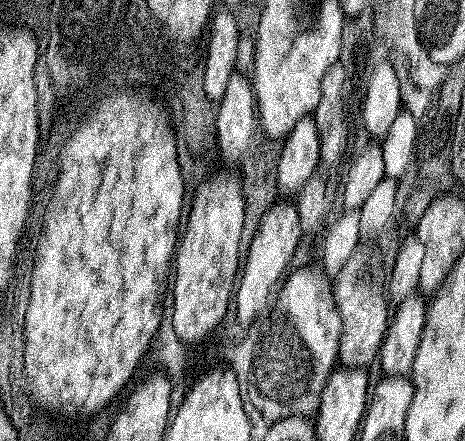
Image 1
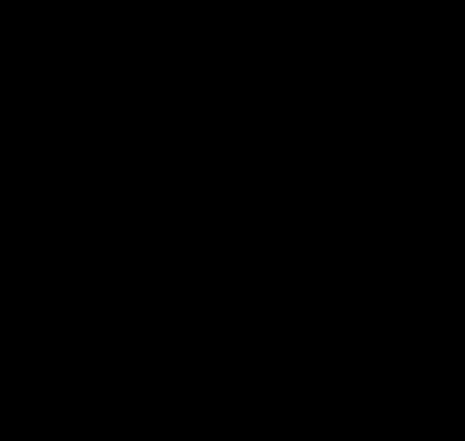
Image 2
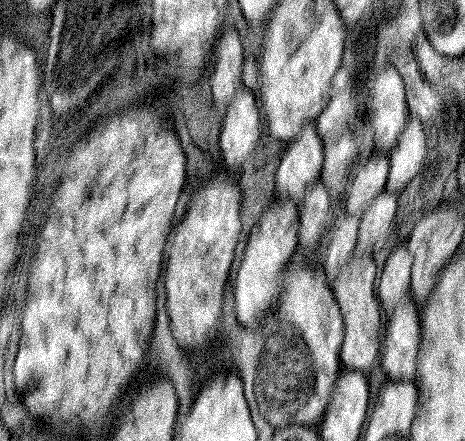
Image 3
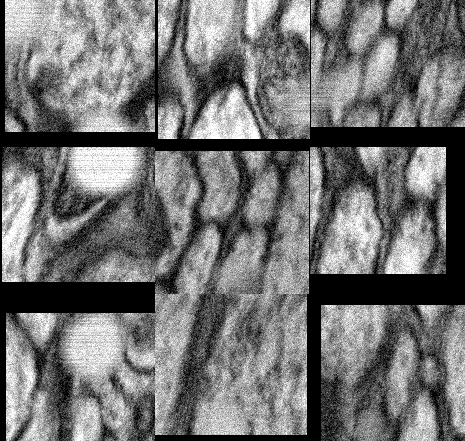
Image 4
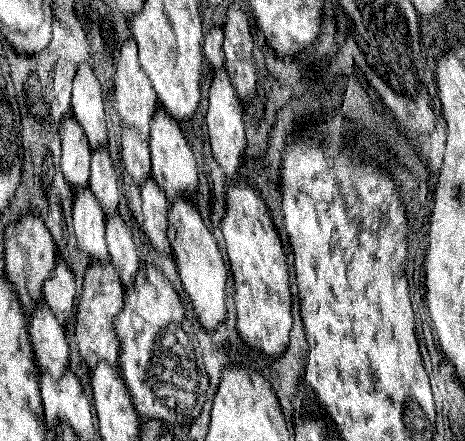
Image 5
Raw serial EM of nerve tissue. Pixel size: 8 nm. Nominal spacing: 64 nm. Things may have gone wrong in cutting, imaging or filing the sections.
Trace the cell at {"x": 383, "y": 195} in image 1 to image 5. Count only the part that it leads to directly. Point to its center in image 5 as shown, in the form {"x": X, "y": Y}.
{"x": 89, "y": 227}

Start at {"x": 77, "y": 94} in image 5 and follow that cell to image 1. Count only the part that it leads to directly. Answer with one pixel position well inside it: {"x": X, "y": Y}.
{"x": 382, "y": 101}

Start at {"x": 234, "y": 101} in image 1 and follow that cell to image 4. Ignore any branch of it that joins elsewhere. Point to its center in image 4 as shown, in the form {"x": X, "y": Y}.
{"x": 418, "y": 440}

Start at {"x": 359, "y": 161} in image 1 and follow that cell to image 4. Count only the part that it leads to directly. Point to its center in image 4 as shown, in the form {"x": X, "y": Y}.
{"x": 369, "y": 26}

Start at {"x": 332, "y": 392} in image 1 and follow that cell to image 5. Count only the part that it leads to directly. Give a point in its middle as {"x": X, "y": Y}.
{"x": 118, "y": 424}

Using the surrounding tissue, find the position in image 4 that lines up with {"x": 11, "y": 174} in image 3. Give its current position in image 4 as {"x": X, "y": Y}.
{"x": 175, "y": 296}

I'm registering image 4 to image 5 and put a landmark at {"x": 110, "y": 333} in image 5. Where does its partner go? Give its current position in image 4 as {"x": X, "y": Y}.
{"x": 207, "y": 198}

